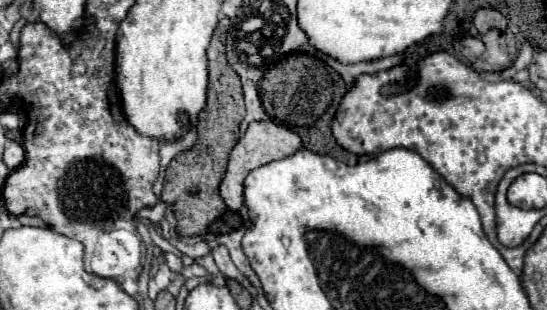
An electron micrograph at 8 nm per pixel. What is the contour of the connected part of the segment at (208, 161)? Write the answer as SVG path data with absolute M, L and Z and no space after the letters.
M224 17L210 41L208 47L208 101L206 107L200 111L198 117L198 141L192 149L178 153L168 169L166 169L166 183L160 195L160 201L168 203L176 215L176 229L182 237L202 235L208 225L218 219L226 205L218 195L218 185L228 165L228 155L238 143L238 125L244 119L244 97L240 87L238 73L226 63L224 55L224 39L228 31L228 19Z

